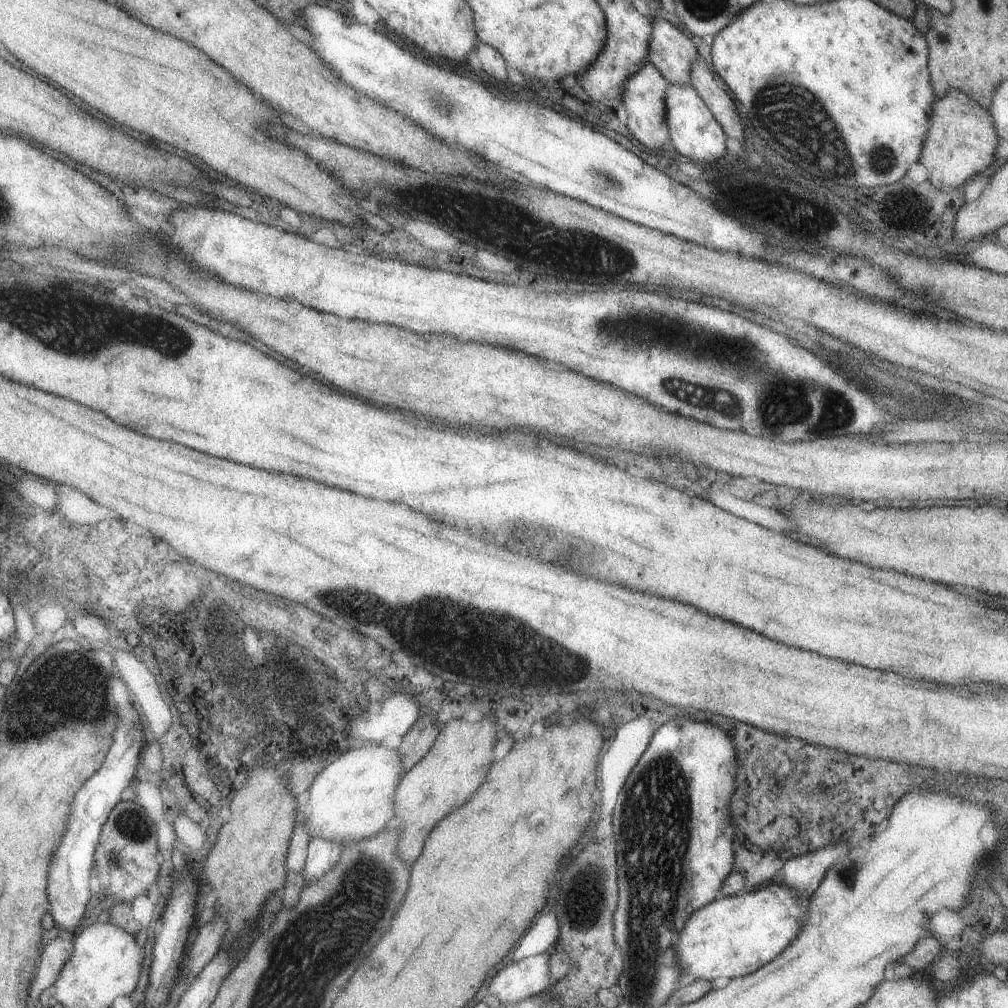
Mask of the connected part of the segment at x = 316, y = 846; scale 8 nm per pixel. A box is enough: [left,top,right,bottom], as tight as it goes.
[303,837,343,883]

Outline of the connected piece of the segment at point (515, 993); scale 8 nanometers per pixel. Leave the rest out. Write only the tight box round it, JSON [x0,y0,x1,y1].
[488,952,553,1004]

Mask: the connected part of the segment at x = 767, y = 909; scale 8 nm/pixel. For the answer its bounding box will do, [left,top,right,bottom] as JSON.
[675,881,808,981]

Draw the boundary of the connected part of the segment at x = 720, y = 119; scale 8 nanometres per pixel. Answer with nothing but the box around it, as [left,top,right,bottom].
[690,54,743,142]

